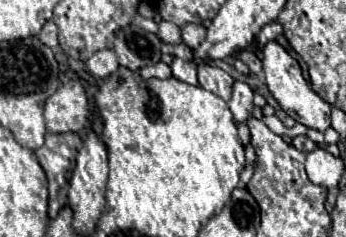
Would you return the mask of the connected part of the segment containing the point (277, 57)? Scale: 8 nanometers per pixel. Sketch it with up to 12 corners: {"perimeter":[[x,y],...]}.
{"perimeter":[[276,40],[262,48],[266,86],[286,114],[324,132],[330,104]]}

